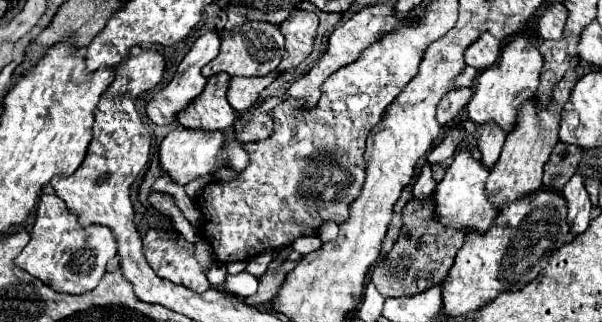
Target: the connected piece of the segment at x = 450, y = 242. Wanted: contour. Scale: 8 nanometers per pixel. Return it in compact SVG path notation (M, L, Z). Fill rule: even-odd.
M433 193L423 199L409 199L403 207L403 227L401 233L389 251L389 255L379 261L371 271L371 281L377 287L377 291L383 297L409 297L425 291L427 287L433 287L437 283L443 283L449 269L455 263L457 251L463 247L467 231L441 225L435 207L433 207Z

